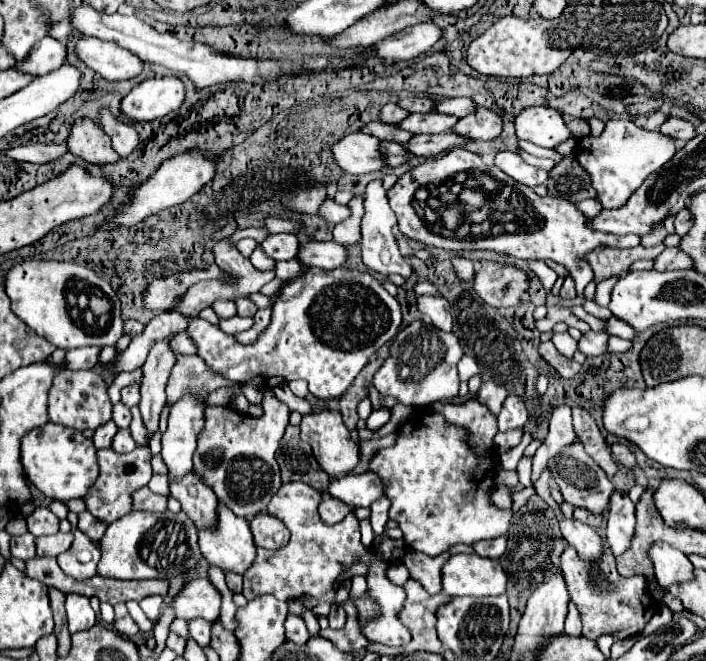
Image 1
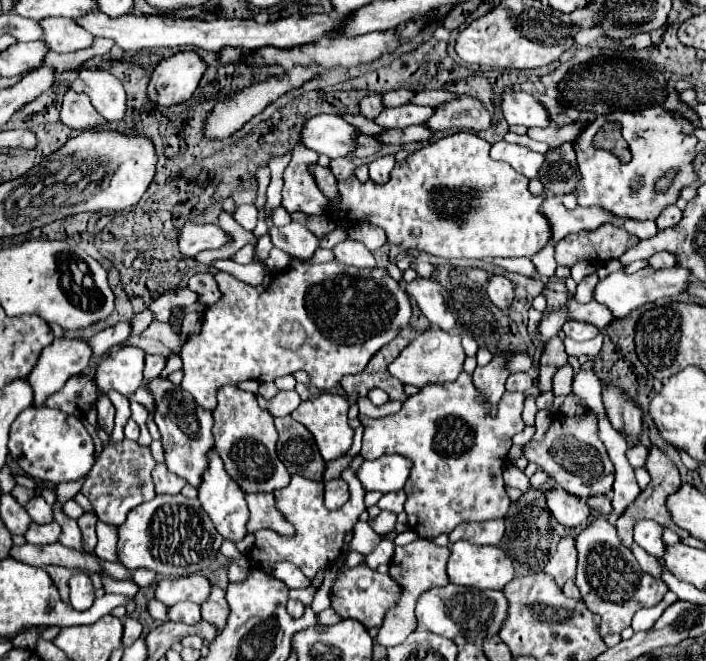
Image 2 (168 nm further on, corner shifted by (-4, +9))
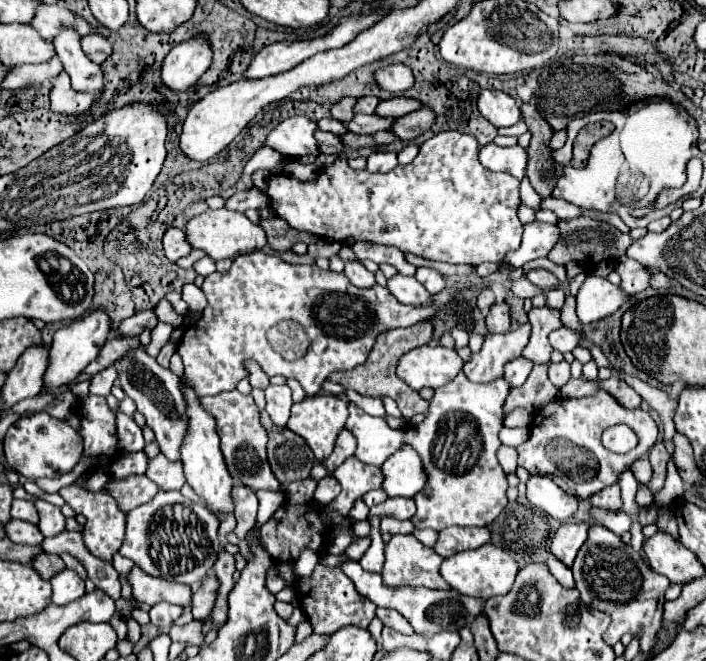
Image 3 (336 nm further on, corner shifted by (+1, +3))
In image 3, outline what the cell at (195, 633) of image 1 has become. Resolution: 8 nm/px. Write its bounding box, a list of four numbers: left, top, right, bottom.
[148,602,184,630]

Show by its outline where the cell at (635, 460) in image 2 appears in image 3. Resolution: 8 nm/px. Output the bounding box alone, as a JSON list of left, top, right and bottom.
[630,458,652,484]

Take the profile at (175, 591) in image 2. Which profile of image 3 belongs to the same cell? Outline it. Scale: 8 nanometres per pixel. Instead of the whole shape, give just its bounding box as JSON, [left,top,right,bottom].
[128,566,192,608]

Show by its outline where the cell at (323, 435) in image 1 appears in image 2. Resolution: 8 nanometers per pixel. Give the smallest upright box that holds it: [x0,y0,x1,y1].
[291,394,353,462]

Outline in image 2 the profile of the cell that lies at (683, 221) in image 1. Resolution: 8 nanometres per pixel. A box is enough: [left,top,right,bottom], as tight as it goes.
[655,206,683,230]

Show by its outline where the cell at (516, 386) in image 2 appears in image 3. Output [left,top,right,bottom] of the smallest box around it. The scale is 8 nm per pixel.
[504,356,534,388]

